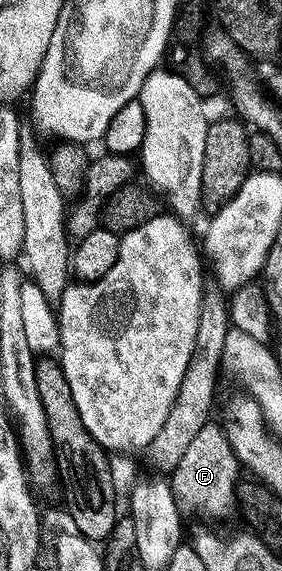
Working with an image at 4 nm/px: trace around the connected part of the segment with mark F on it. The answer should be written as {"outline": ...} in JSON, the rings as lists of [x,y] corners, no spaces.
{"outline":[[[215,423],[201,427],[201,431],[197,431],[197,435],[193,435],[189,447],[185,447],[185,455],[181,455],[177,467],[170,470],[169,473],[169,484],[180,513],[184,515],[200,513],[203,517],[227,517],[231,512],[234,514],[237,509],[237,490],[240,480],[241,466],[227,438],[226,428],[222,424],[215,425]]]}

